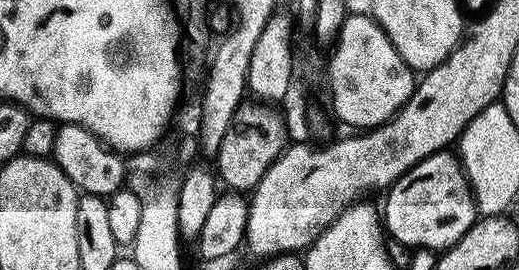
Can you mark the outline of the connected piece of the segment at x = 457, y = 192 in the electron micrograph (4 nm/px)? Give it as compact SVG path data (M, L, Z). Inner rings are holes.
M447 149L425 157L413 170L406 171L385 198L381 203L381 219L386 234L396 243L427 253L448 251L477 222L475 197L463 164L458 154Z

